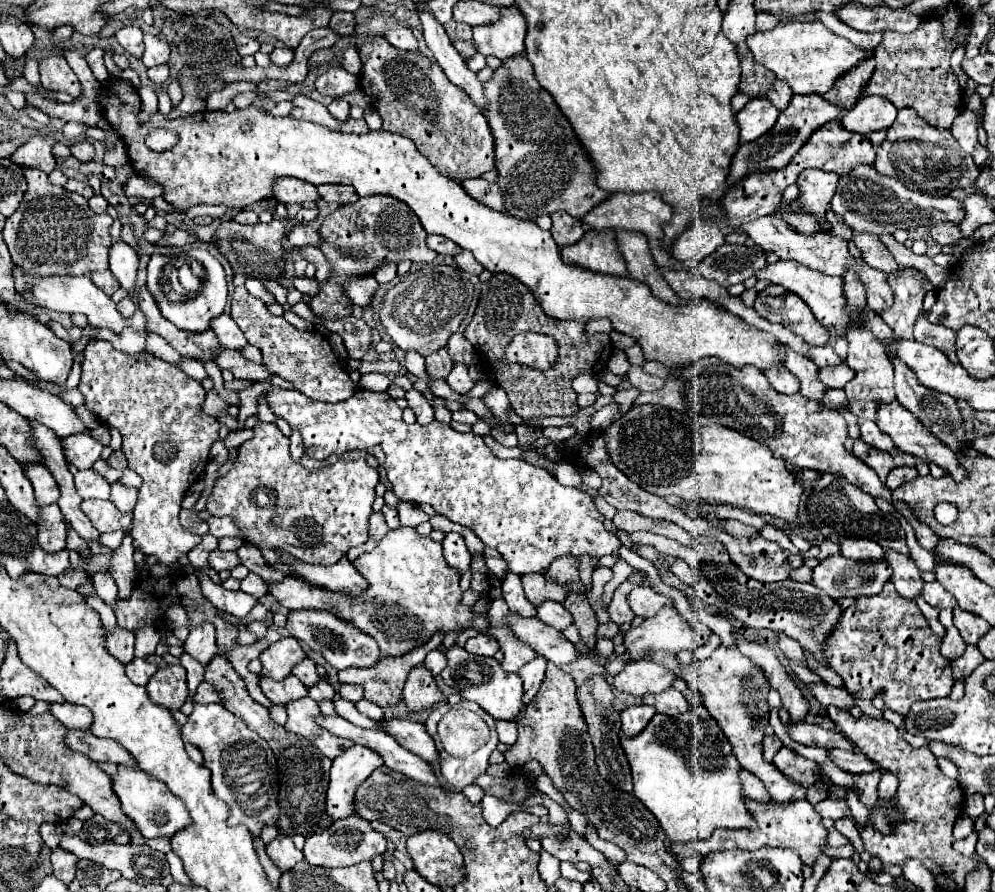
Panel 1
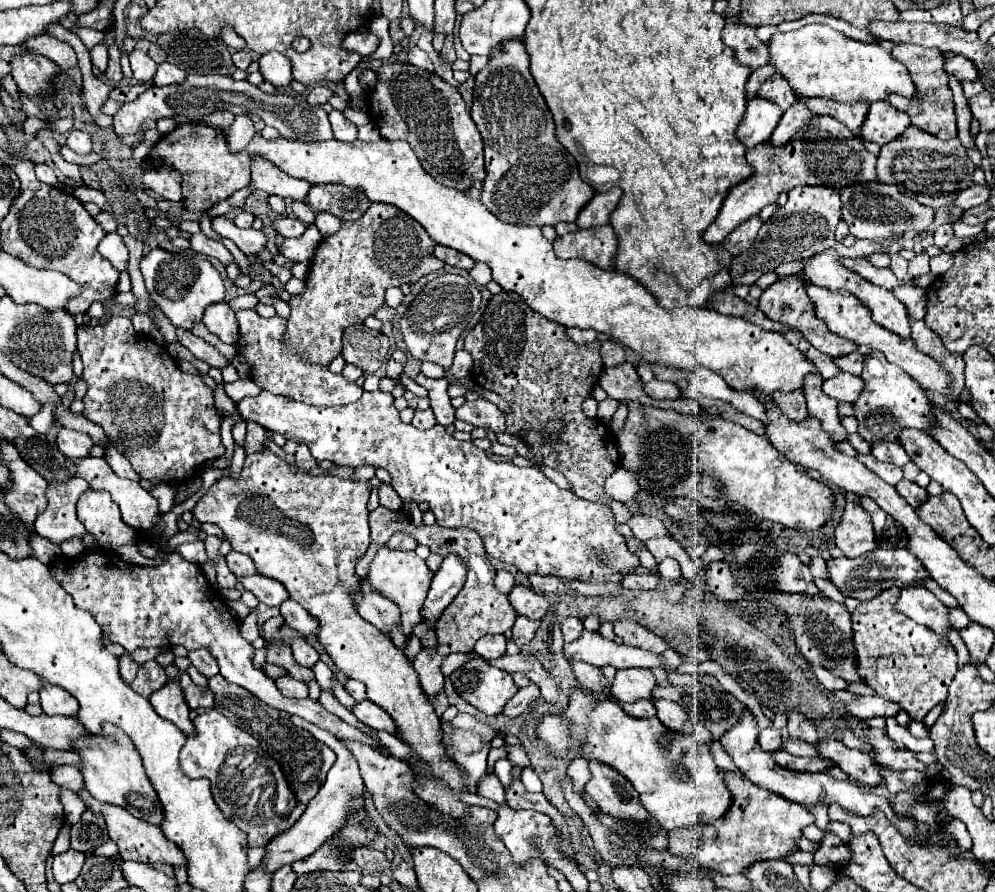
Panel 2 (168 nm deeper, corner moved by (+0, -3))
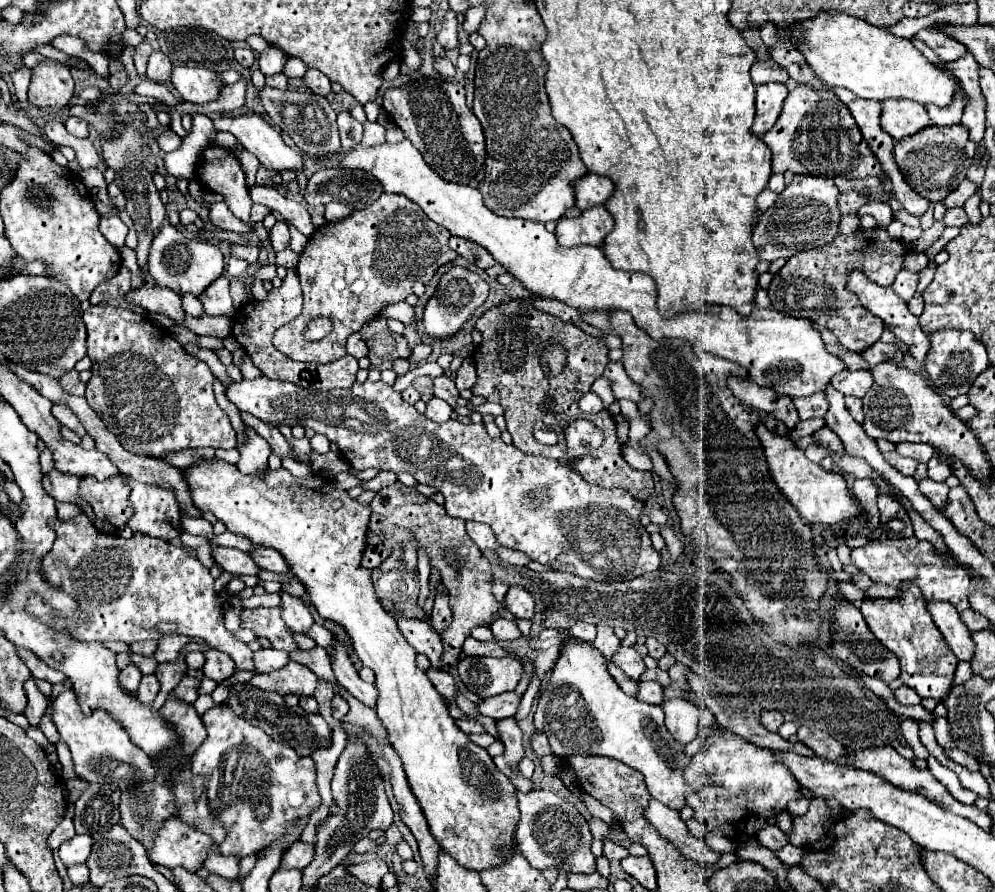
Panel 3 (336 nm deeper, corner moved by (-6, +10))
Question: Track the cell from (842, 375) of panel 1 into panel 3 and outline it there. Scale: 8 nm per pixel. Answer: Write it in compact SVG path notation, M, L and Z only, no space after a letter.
M843 370L831 378L831 386L835 390L839 390L845 396L857 396L857 398L863 398L865 392L871 388L871 384L873 376L869 370L859 370L859 372Z

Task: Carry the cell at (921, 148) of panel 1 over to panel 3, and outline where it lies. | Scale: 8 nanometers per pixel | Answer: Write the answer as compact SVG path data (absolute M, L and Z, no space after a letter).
M933 124L931 128L923 128L923 132L917 132L915 136L905 136L903 140L895 142L893 156L899 170L903 172L903 178L917 194L925 196L931 202L941 202L967 176L967 170L971 166L971 158L965 154L967 140L969 132L963 124L955 126Z

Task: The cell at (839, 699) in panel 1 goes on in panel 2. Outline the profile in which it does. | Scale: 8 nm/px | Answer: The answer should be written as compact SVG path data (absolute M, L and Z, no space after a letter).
M859 697L845 705L847 711L859 719L873 719L873 717L897 717L901 711L899 705L883 699L883 697Z

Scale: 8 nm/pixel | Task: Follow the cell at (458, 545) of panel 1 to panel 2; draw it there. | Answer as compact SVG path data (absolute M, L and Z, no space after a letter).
M447 555L435 573L421 615L425 621L437 621L443 609L455 599L465 583L465 563L457 555Z

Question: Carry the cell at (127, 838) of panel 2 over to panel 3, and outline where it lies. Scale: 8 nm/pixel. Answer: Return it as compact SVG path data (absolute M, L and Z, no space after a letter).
M173 816L167 818L155 832L149 858L153 864L161 864L165 868L183 866L185 870L195 872L209 850L211 838L207 834L189 828Z

